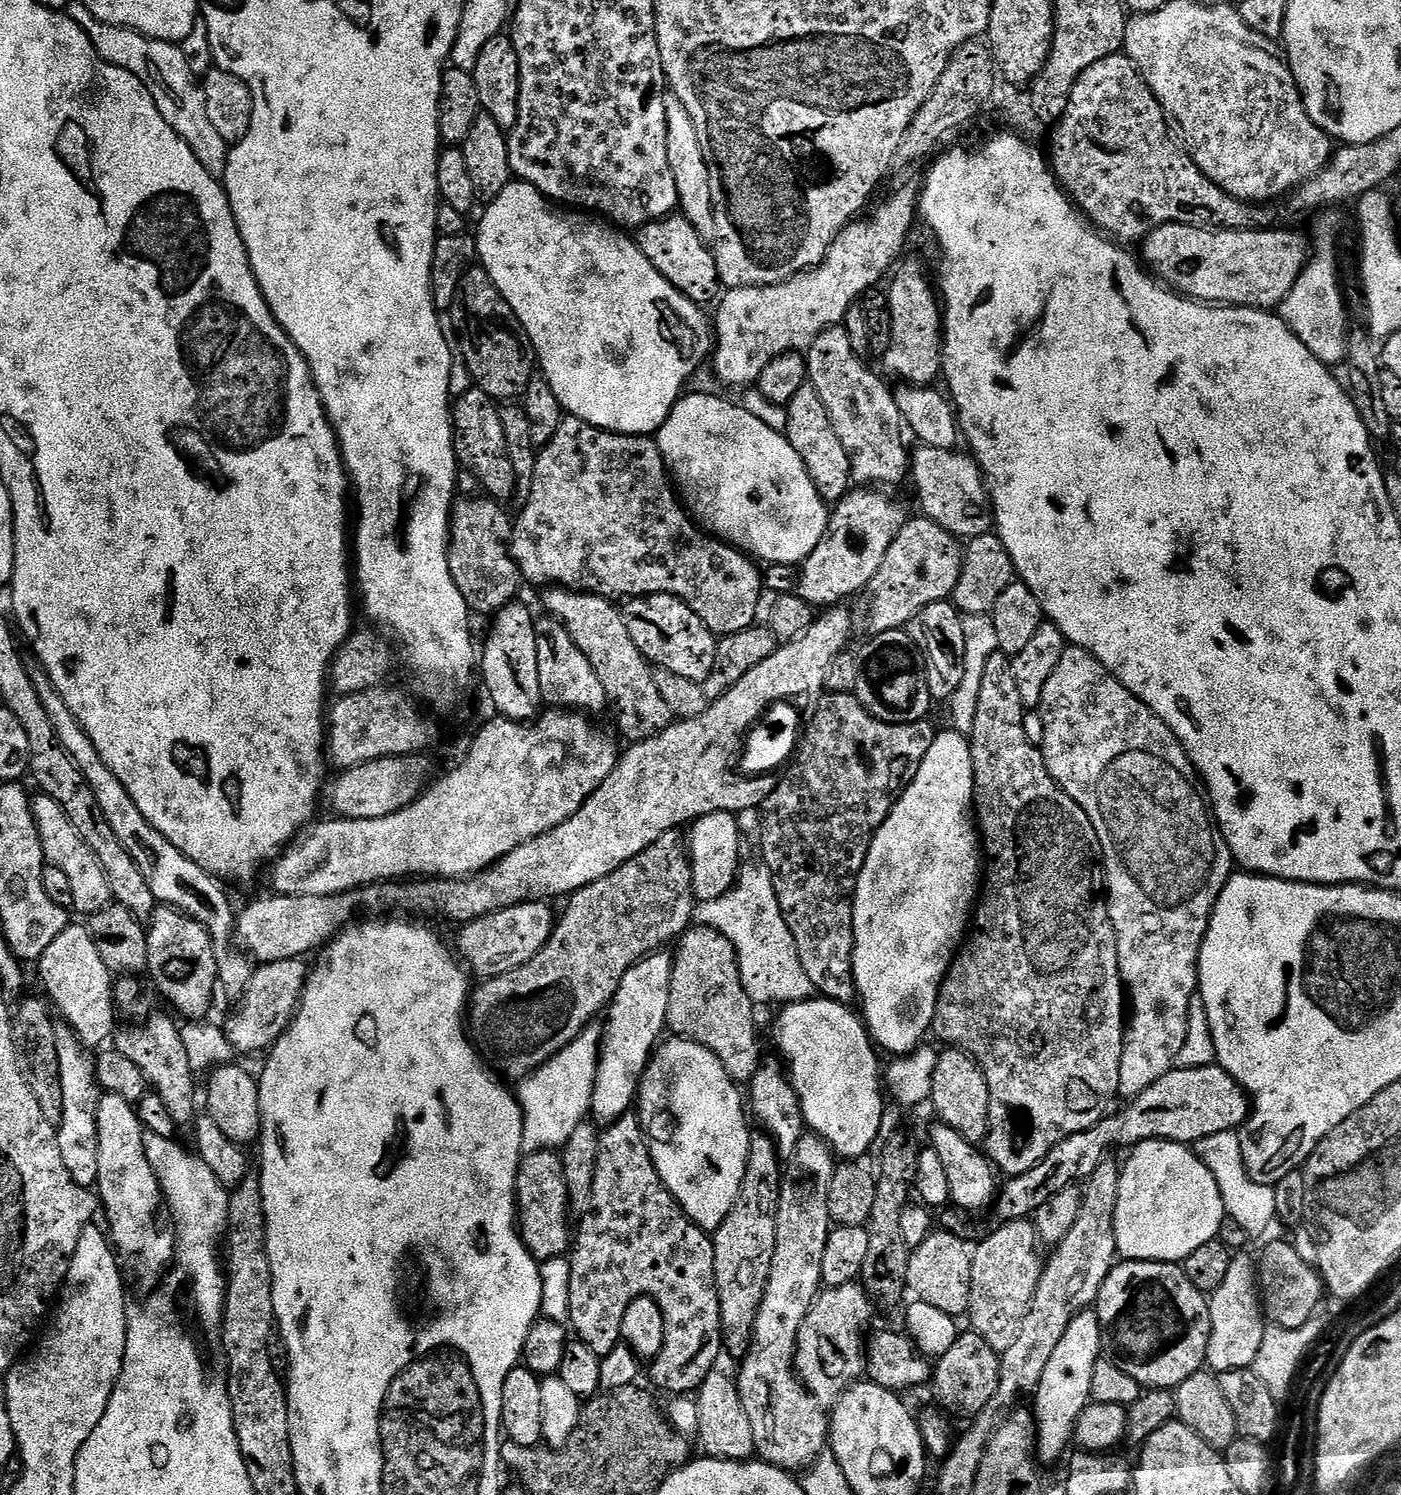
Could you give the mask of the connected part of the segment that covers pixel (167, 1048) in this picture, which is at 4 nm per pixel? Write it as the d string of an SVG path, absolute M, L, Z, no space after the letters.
M152 1016L145 1024L136 1024L124 1033L115 1037L115 1051L126 1054L138 1070L147 1077L156 1095L165 1104L176 1126L195 1125L198 1109L196 1109L196 1080L190 1068L189 1055L182 1044L182 1034L178 1024L168 1016Z

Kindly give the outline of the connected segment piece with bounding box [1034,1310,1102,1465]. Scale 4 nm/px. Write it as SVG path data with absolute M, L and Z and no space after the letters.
M1095 1311L1079 1312L1070 1322L1070 1326L1066 1326L1064 1340L1058 1342L1056 1356L1050 1358L1048 1370L1042 1374L1040 1387L1034 1393L1038 1456L1045 1465L1054 1463L1064 1451L1067 1453L1068 1443L1073 1443L1078 1418L1092 1400L1094 1368L1102 1360L1100 1348L1102 1352L1100 1320Z

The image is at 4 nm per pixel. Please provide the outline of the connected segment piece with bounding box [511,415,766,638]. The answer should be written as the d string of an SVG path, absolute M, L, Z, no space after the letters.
M565 415L549 444L539 449L534 466L533 488L518 514L520 517L515 517L512 529L511 550L521 577L527 583L529 580L532 584L571 588L573 592L586 592L589 596L609 598L617 598L616 596L635 598L657 596L658 594L676 596L686 606L690 606L690 610L694 610L694 614L698 614L698 618L702 618L704 625L717 638L738 634L757 623L756 615L760 612L760 591L764 592L766 588L765 577L762 572L756 569L758 567L757 561L741 552L740 549L725 544L723 540L716 539L689 515L669 477L667 468L664 466L660 448L651 435L631 436L621 432L606 432L603 428L595 428L582 422L577 416Z

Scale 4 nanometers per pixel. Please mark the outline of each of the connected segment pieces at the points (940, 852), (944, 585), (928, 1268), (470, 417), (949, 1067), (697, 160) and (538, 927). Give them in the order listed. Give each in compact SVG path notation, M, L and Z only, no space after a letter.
M955 730L947 731L937 731L933 735L930 750L926 750L926 758L922 758L922 766L918 766L918 774L914 774L910 786L901 794L900 799L892 808L892 813L886 818L886 822L882 822L882 826L874 834L872 845L866 854L866 862L862 866L856 883L856 897L852 899L852 921L854 922L852 973L856 978L856 995L859 1003L864 1003L862 1019L867 1027L868 1035L881 1049L884 1047L886 1051L892 1052L893 1057L907 1056L908 1053L925 1043L924 1035L932 1032L932 1019L940 997L940 985L969 935L970 921L973 919L974 909L978 903L978 893L982 888L982 844L978 839L977 825L974 823L972 745L965 733Z
M920 514L917 517L917 520L905 519L890 550L886 550L886 558L882 558L882 566L878 566L878 574L872 579L868 624L873 633L903 629L911 624L918 610L939 600L948 600L962 574L964 548L961 541L927 516Z
M947 1230L933 1231L926 1237L923 1244L913 1249L910 1260L910 1270L907 1271L909 1289L916 1292L915 1297L934 1306L936 1310L953 1318L963 1317L969 1308L973 1286L973 1264L971 1247L961 1239L962 1236Z
M470 387L466 394L455 397L450 408L452 414L452 445L456 451L456 463L477 478L479 487L489 497L500 502L513 499L516 480L513 463L507 454L506 433L497 401L478 387Z
M949 1047L948 1052L939 1053L938 1066L934 1072L930 1104L936 1107L936 1112L943 1123L948 1124L962 1138L966 1138L977 1146L983 1145L988 1138L988 1115L992 1099L984 1072L973 1056L961 1048Z
M671 92L664 97L666 106L666 158L670 158L670 170L674 174L674 186L678 190L680 199L678 208L685 218L698 230L700 235L708 238L711 237L714 230L714 206L710 198L710 170L706 166L706 158L702 154L702 142L698 142L698 130L694 130L694 121L690 119L690 113L686 111L681 100Z
M524 901L471 920L461 927L457 953L483 979L492 979L521 968L537 956L555 931L556 914L553 914L550 907L552 906L545 901Z

